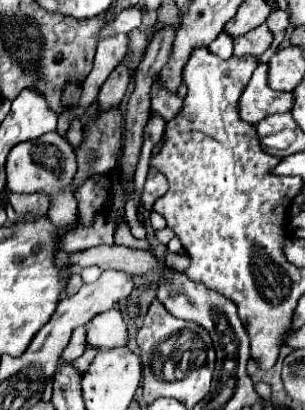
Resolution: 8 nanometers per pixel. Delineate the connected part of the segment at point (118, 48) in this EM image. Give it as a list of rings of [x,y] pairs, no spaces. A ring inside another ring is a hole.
[[[116,35],[116,37],[104,39],[98,43],[94,67],[92,67],[92,71],[84,83],[84,93],[82,93],[80,105],[72,115],[80,117],[84,113],[84,109],[96,99],[96,95],[98,95],[102,83],[106,81],[108,73],[112,73],[112,69],[122,61],[126,51],[128,51],[128,35]]]

